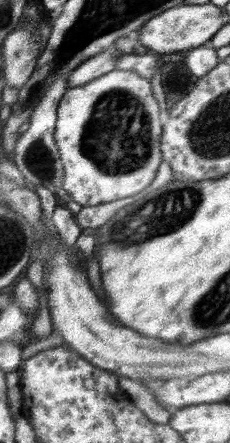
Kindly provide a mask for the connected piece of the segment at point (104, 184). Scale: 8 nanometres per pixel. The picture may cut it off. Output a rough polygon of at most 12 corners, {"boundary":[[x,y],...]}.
{"boundary":[[114,68],[61,98],[63,189],[141,193],[162,155],[149,79]]}

